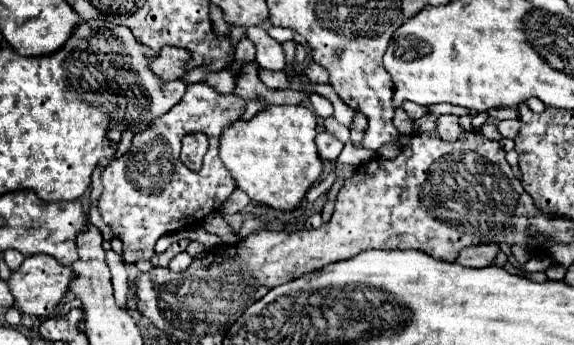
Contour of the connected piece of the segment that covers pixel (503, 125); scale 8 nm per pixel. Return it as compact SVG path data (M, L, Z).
M504 120L504 122L498 122L496 124L498 132L504 136L504 138L514 138L518 128L520 128L520 120Z

